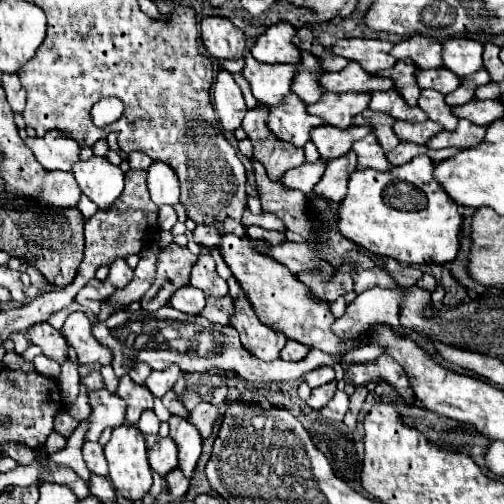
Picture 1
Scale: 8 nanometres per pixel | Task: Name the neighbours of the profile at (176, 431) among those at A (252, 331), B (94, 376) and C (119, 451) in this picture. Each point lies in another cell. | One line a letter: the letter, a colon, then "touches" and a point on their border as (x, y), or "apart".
A: apart
B: apart
C: apart

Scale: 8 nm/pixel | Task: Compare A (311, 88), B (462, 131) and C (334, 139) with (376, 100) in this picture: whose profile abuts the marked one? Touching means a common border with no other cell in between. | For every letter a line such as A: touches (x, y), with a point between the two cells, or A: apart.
A: apart
B: apart
C: apart

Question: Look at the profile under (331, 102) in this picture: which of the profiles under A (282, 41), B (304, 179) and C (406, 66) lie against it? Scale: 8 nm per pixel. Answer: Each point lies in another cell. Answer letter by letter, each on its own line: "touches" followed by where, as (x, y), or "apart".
A: apart
B: apart
C: apart

